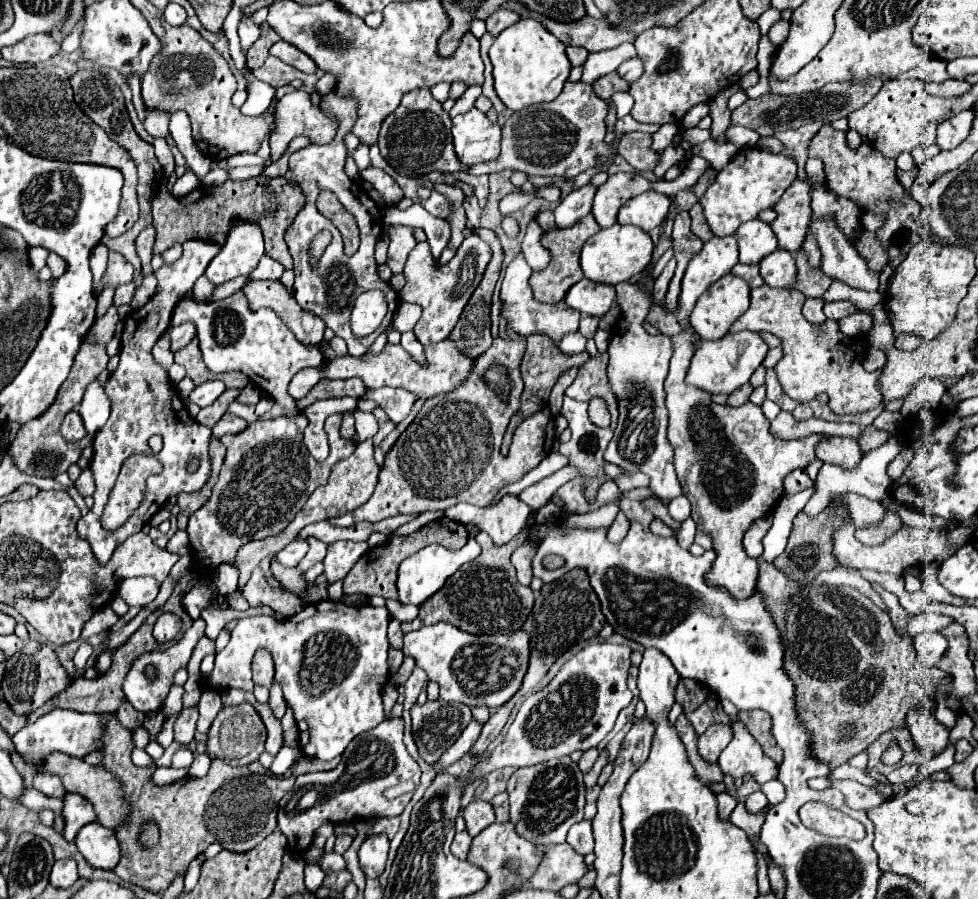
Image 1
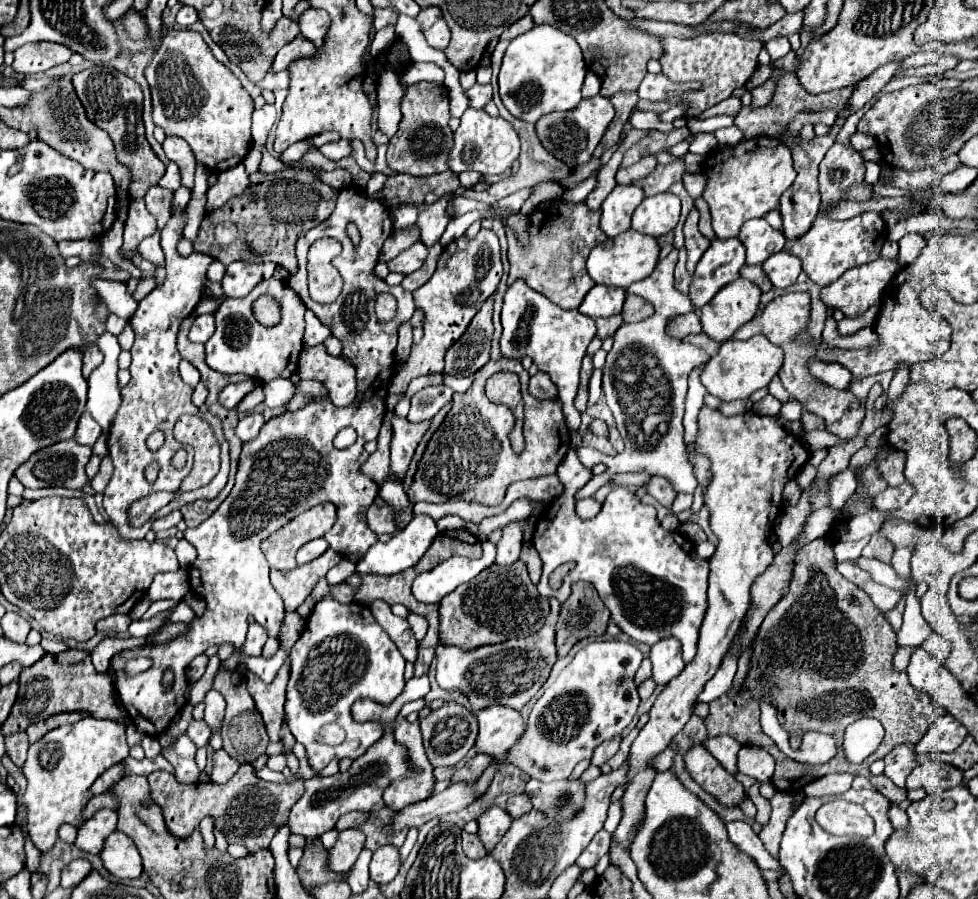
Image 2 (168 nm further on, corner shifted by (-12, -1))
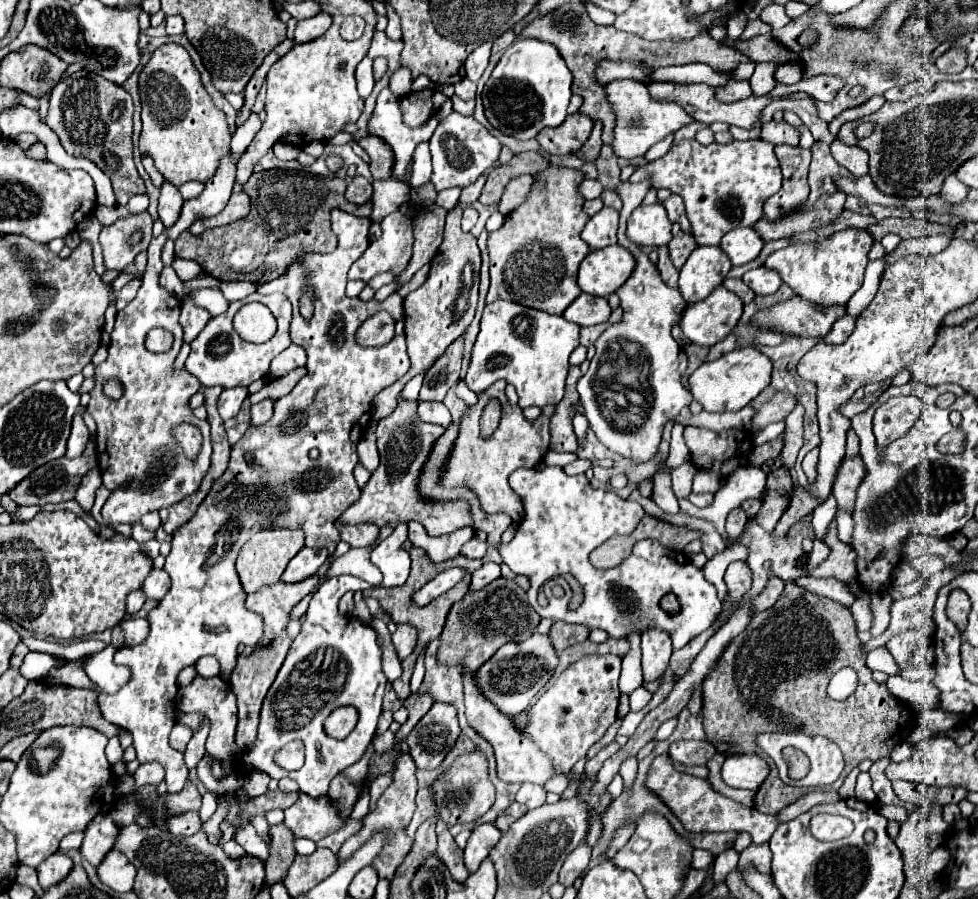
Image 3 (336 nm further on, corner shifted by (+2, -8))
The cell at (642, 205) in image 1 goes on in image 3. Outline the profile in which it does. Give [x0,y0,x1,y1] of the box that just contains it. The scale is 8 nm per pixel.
[626,204,672,246]

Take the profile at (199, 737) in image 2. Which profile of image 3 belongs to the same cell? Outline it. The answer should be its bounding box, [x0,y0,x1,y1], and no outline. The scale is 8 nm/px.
[170,724,192,752]

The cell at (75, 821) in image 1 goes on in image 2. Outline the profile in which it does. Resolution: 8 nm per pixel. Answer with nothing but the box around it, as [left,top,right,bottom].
[76,809,118,855]

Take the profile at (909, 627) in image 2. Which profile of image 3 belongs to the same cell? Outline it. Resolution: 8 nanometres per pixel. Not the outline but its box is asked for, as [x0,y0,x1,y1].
[866,646,896,674]

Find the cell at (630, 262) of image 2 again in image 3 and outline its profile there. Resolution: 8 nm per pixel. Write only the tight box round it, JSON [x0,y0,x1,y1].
[578,244,634,296]

